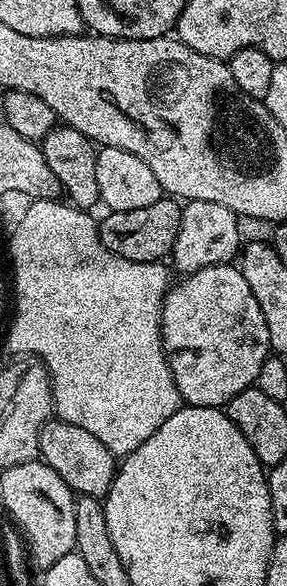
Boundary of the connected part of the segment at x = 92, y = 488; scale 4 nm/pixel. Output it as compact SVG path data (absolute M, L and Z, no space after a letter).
M58 418L48 420L40 430L39 456L49 466L53 466L61 478L65 478L72 492L81 496L106 497L115 477L116 456L99 439L93 438L89 430L81 430L81 426L73 426Z

